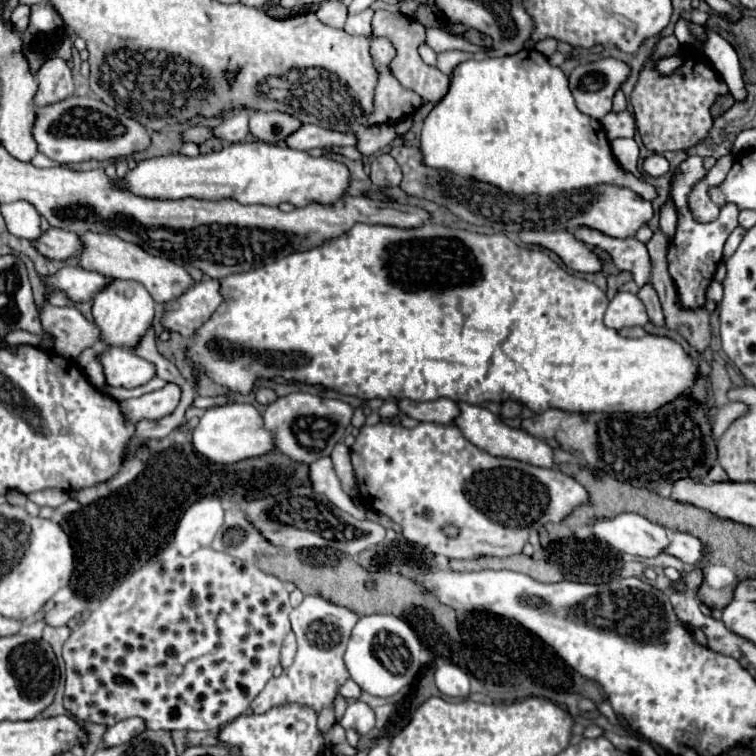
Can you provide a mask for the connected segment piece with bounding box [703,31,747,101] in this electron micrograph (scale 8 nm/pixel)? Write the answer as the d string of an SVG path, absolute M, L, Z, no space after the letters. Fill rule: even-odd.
M709 31L709 41L703 45L703 51L709 57L709 61L713 63L713 67L721 73L721 77L731 87L733 99L745 101L747 91L745 91L745 83L743 83L743 75L741 75L741 67L739 67L735 49L723 37Z

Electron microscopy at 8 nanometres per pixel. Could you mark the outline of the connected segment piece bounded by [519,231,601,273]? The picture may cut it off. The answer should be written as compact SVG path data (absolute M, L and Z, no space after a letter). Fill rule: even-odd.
M521 231L519 239L527 245L541 245L561 257L561 261L581 273L601 271L601 259L577 241L569 231Z

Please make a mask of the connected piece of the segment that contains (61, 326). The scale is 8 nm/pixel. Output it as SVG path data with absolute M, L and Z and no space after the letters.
M45 301L39 315L43 329L55 337L57 355L69 361L75 361L89 345L99 343L97 327L87 321L75 307L53 307L49 301Z

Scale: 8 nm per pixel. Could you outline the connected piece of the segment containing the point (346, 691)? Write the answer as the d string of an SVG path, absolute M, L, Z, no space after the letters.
M347 681L343 687L341 687L341 695L345 697L345 699L353 699L353 701L357 701L359 697L361 697L361 687L355 683L355 681Z

